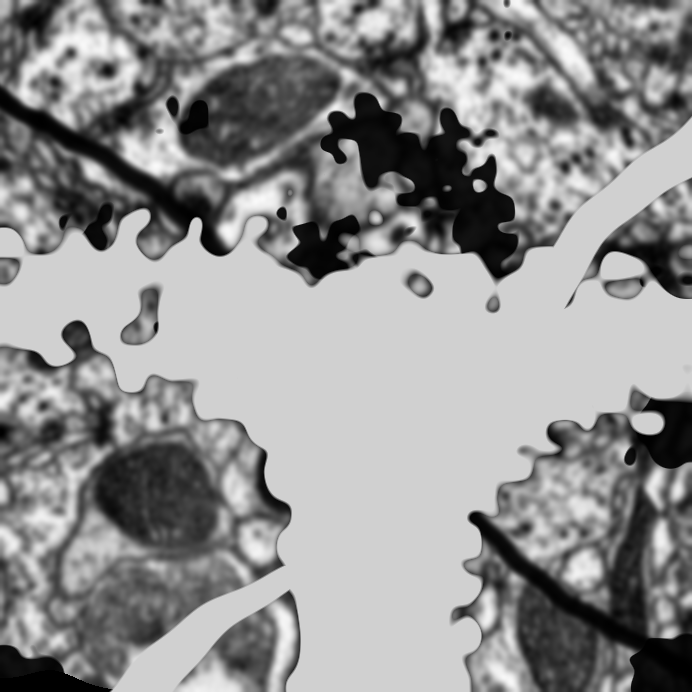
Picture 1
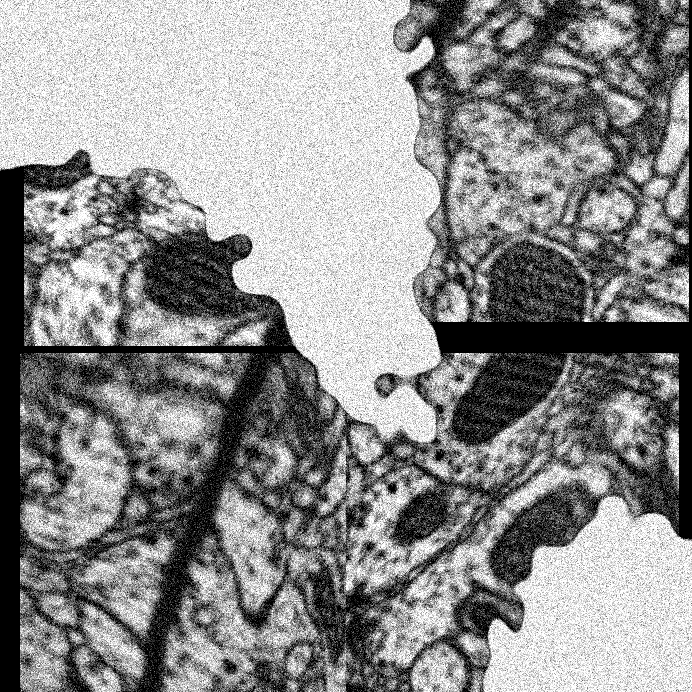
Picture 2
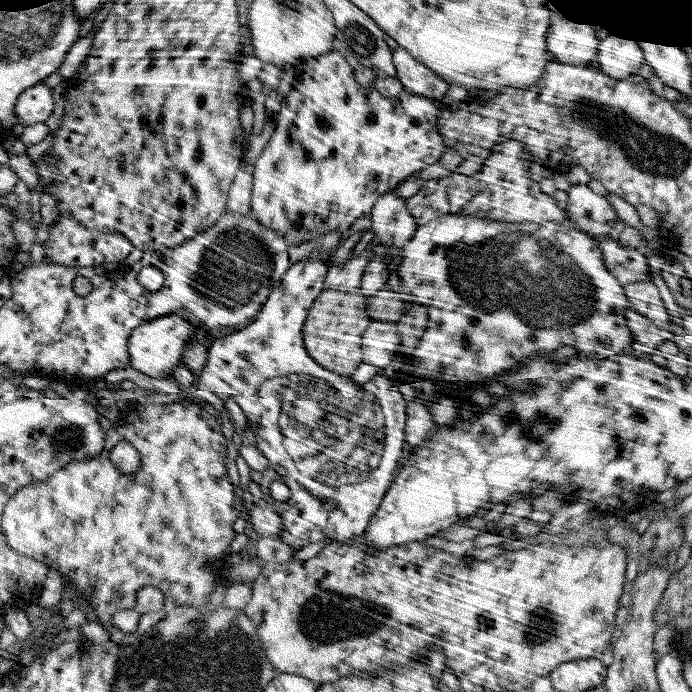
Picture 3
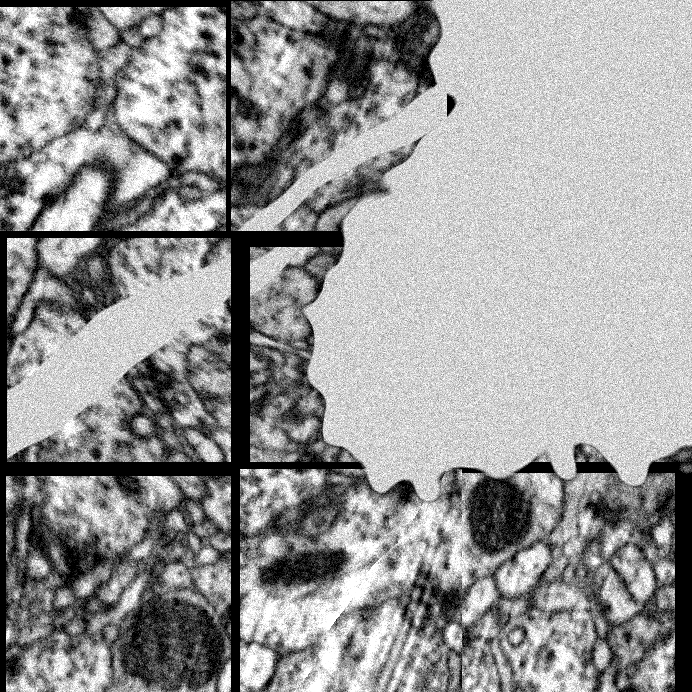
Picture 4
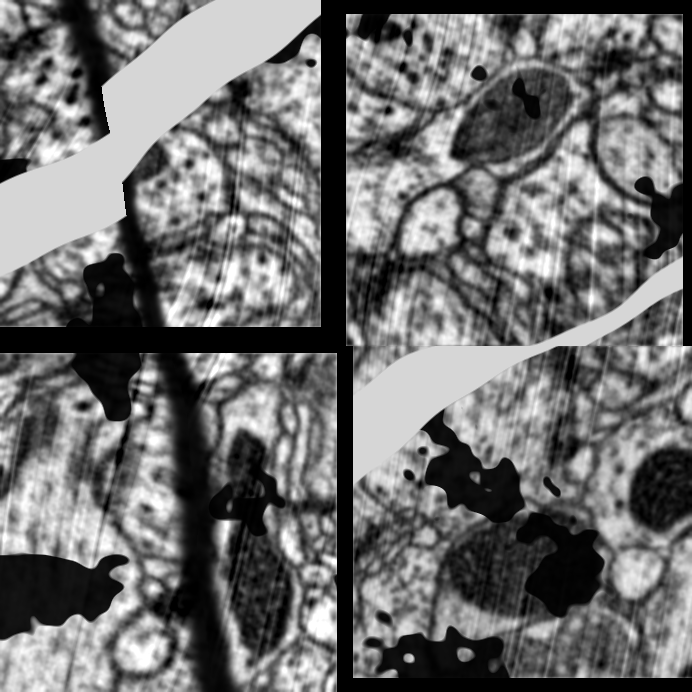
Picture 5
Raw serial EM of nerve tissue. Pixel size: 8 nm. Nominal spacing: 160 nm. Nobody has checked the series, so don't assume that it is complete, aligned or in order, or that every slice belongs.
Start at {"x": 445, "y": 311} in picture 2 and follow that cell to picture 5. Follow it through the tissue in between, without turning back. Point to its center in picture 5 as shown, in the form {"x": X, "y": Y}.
{"x": 141, "y": 651}

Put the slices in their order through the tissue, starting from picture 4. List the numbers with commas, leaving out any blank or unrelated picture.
4, 3, 5, 1, 2

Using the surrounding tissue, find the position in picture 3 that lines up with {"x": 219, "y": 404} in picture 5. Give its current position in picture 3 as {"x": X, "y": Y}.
{"x": 639, "y": 525}

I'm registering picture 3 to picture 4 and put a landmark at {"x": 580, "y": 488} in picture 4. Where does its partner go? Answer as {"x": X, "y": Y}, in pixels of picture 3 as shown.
{"x": 642, "y": 620}

